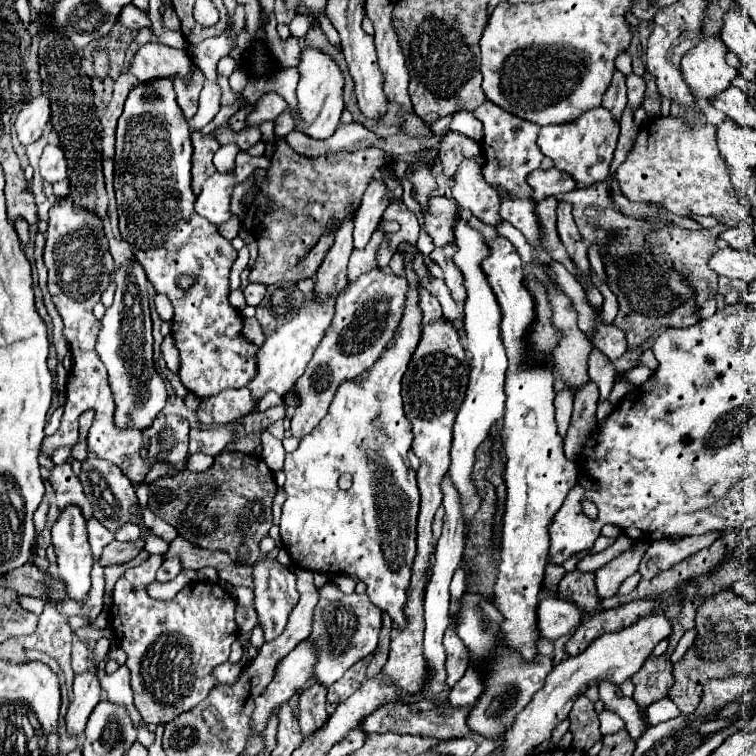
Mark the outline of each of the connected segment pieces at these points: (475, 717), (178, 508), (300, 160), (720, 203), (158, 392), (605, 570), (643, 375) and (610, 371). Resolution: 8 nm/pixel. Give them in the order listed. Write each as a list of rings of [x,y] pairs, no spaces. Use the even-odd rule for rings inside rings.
[[[470,590],[462,594],[458,602],[458,612],[454,614],[454,630],[468,650],[468,666],[476,666],[482,670],[484,684],[478,702],[470,708],[466,724],[474,734],[494,740],[498,746],[502,744],[506,730],[510,730],[510,726],[514,724],[518,712],[528,706],[530,698],[544,686],[544,678],[552,670],[552,660],[544,654],[536,654],[534,660],[528,662],[516,650],[510,650],[502,636],[502,622],[504,618],[494,606],[492,596]]]
[[[222,452],[208,470],[160,476],[148,490],[150,512],[178,528],[188,542],[206,550],[224,550],[238,564],[252,566],[262,556],[258,542],[268,536],[272,526],[272,500],[278,486],[272,470],[260,456]]]
[[[278,138],[268,178],[262,184],[262,192],[272,200],[272,212],[268,212],[254,230],[258,260],[252,266],[248,280],[276,284],[280,280],[312,278],[334,244],[334,232],[348,216],[348,206],[360,204],[362,194],[366,192],[370,178],[374,178],[376,170],[382,166],[384,156],[386,152],[380,148],[366,148],[360,150],[358,162],[330,162],[326,156],[302,156],[294,152],[284,138]]]
[[[668,116],[642,126],[632,152],[616,170],[616,178],[622,192],[630,200],[662,204],[678,216],[688,216],[694,212],[742,222],[750,214],[736,198],[726,162],[718,154],[716,126],[712,124],[690,130],[682,120]]]
[[[130,260],[116,270],[114,304],[102,318],[102,330],[98,334],[96,348],[110,376],[110,386],[116,400],[116,424],[120,428],[148,428],[166,404],[166,386],[154,370],[146,272],[138,260]]]
[[[640,544],[636,550],[620,554],[612,562],[608,562],[606,566],[596,570],[596,590],[602,598],[614,596],[620,582],[626,580],[628,576],[632,576],[638,570],[638,564],[644,556],[644,550],[646,550],[646,546]]]
[[[636,366],[636,368],[630,368],[622,374],[628,382],[636,384],[636,386],[642,386],[650,376],[652,376],[652,370],[648,370],[646,366]]]
[[[596,348],[592,350],[590,360],[588,360],[588,374],[590,374],[590,380],[596,382],[600,388],[600,400],[608,400],[610,390],[616,380],[616,370],[614,370],[612,362]]]

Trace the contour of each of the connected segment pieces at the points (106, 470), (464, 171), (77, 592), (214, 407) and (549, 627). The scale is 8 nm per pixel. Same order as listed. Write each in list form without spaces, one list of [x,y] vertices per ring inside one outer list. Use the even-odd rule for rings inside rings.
[[[90,456],[90,458],[86,458],[82,462],[82,470],[80,470],[78,478],[80,478],[82,486],[84,486],[86,498],[92,504],[92,514],[102,526],[116,532],[122,524],[136,522],[136,520],[132,520],[132,516],[128,512],[128,508],[134,502],[138,502],[136,494],[134,494],[134,484],[126,478],[126,474],[122,474],[122,470],[116,464],[112,464],[108,460],[102,460],[102,458],[96,458],[96,456]]]
[[[464,158],[458,166],[458,174],[454,176],[452,198],[462,210],[474,214],[486,224],[496,226],[500,222],[500,198],[496,190],[486,182],[482,166],[478,166],[478,162],[474,162],[472,158]]]
[[[68,506],[66,510],[60,512],[56,524],[52,526],[52,544],[56,548],[58,572],[60,572],[64,586],[66,586],[66,594],[76,602],[84,602],[90,592],[90,584],[92,584],[90,582],[92,552],[90,552],[88,534],[86,534],[86,520],[84,520],[82,512],[78,510],[78,506]]]
[[[248,388],[224,390],[216,396],[200,400],[198,420],[204,424],[234,424],[256,408],[258,402],[254,402]]]
[[[546,598],[538,604],[538,630],[540,636],[556,640],[574,630],[582,620],[582,612],[574,602]]]

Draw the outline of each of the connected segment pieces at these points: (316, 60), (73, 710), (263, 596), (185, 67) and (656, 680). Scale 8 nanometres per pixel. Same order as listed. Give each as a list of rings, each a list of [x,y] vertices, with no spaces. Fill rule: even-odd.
[[[306,46],[300,52],[300,82],[298,82],[298,114],[302,118],[300,130],[312,138],[330,138],[340,124],[344,112],[344,74],[336,60],[316,46]]]
[[[84,672],[74,678],[74,698],[66,712],[66,730],[70,736],[84,732],[88,716],[100,702],[100,684],[94,672]]]
[[[262,556],[256,564],[254,564],[254,594],[256,594],[256,612],[258,612],[258,620],[264,628],[264,639],[266,642],[276,640],[278,634],[282,634],[282,630],[286,628],[288,616],[292,612],[292,608],[298,602],[298,590],[296,590],[296,576],[282,566],[278,560],[274,558],[266,558]]]
[[[146,42],[136,50],[130,62],[130,72],[140,82],[148,82],[154,78],[176,78],[178,74],[186,78],[190,66],[192,60],[184,50],[170,48],[162,42]]]
[[[666,654],[662,656],[648,656],[642,668],[630,678],[634,682],[634,700],[638,702],[640,710],[646,710],[652,702],[668,696],[670,686],[674,684],[672,664]]]

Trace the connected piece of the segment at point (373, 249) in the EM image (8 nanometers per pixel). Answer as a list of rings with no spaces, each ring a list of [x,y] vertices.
[[[378,226],[376,232],[372,234],[370,242],[366,244],[366,248],[352,252],[350,266],[348,266],[348,284],[352,284],[354,280],[358,280],[360,274],[378,268],[378,248],[380,248],[384,236],[386,236],[386,232]]]

